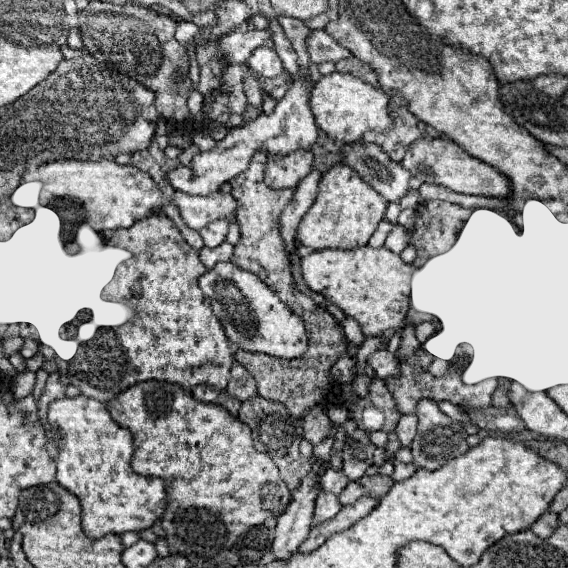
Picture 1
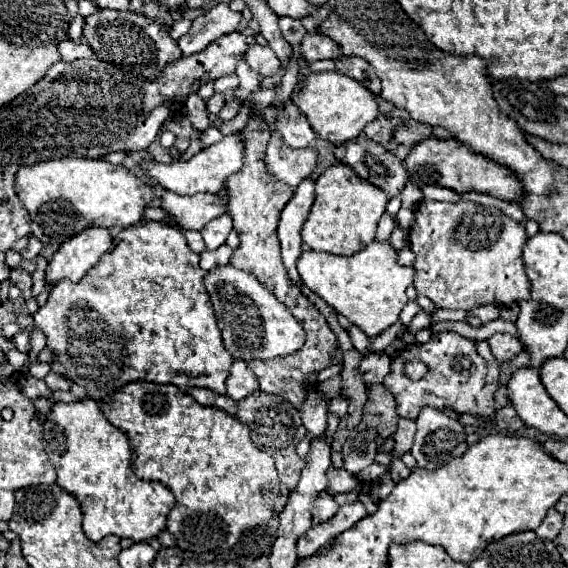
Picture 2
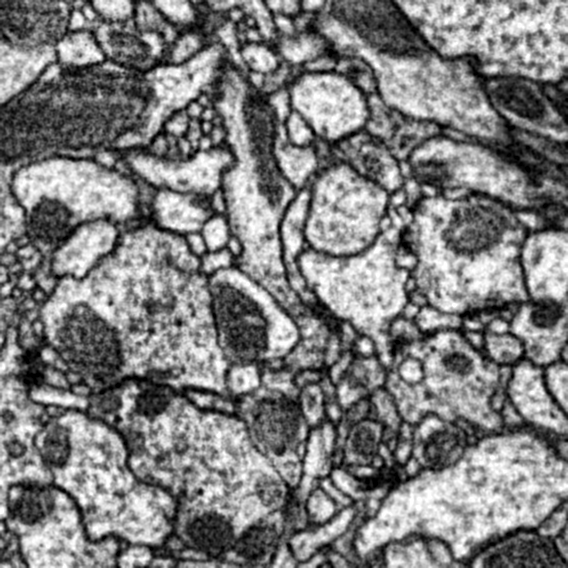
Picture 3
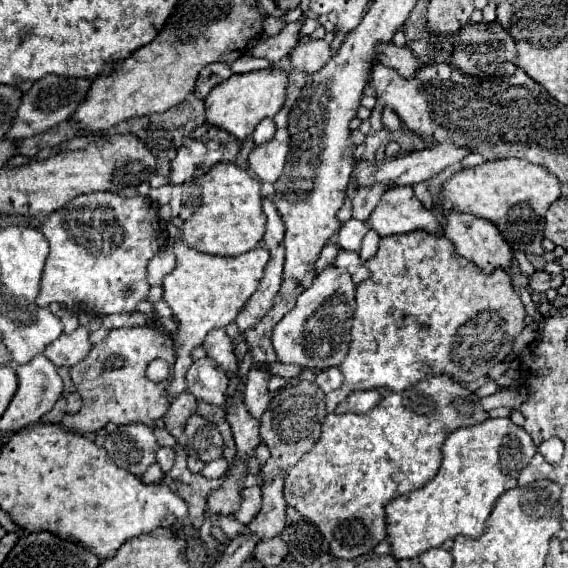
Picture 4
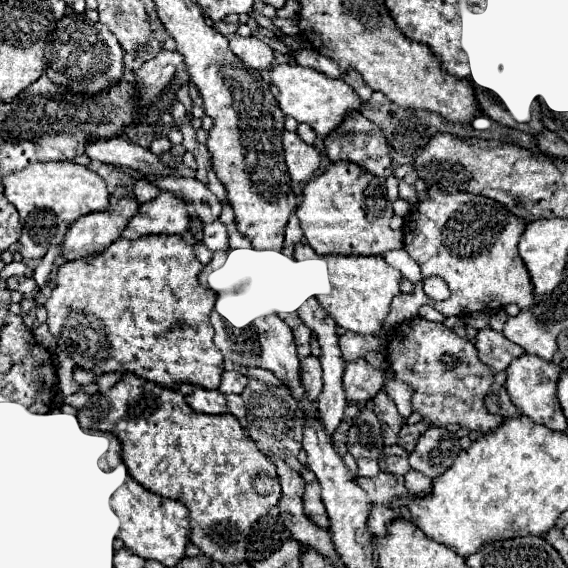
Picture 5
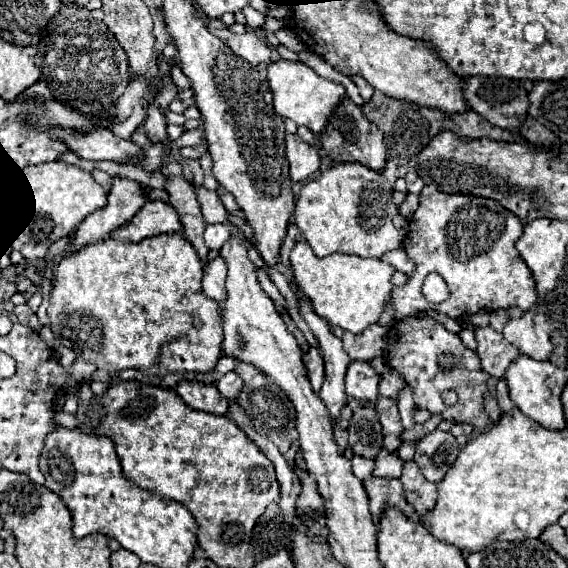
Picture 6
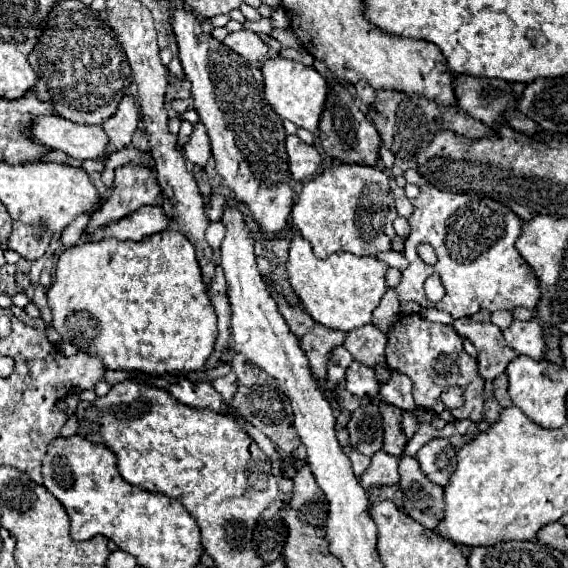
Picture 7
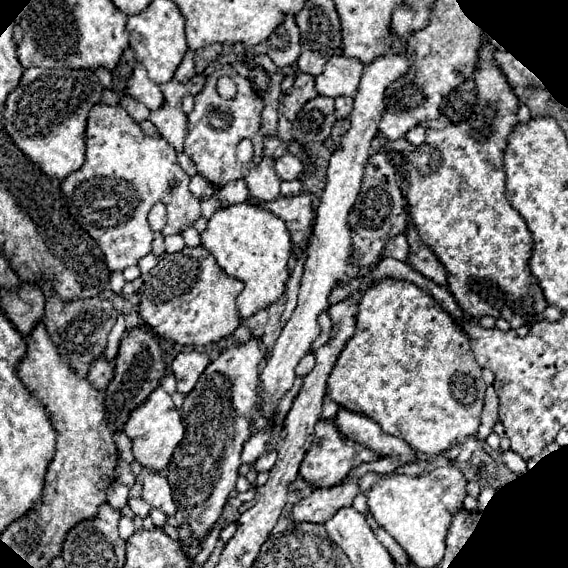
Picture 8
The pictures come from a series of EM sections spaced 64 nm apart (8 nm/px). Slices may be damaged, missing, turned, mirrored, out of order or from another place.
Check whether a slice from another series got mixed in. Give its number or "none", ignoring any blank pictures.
none

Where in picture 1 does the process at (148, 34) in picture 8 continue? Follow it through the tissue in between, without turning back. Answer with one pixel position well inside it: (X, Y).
(540, 413)

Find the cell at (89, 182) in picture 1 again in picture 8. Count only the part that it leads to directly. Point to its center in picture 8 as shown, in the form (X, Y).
(417, 512)

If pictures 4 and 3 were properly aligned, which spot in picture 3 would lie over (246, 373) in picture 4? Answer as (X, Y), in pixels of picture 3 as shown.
(321, 373)

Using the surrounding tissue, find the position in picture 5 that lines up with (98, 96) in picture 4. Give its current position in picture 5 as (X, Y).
(469, 96)

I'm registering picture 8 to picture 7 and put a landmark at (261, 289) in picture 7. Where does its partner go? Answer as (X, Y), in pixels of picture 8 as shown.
(305, 295)

